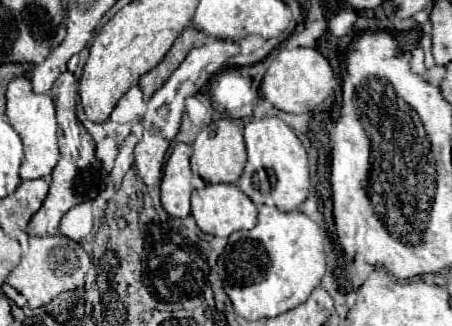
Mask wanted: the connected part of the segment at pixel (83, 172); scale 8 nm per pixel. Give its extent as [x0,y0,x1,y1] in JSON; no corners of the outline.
[27,72,107,236]

